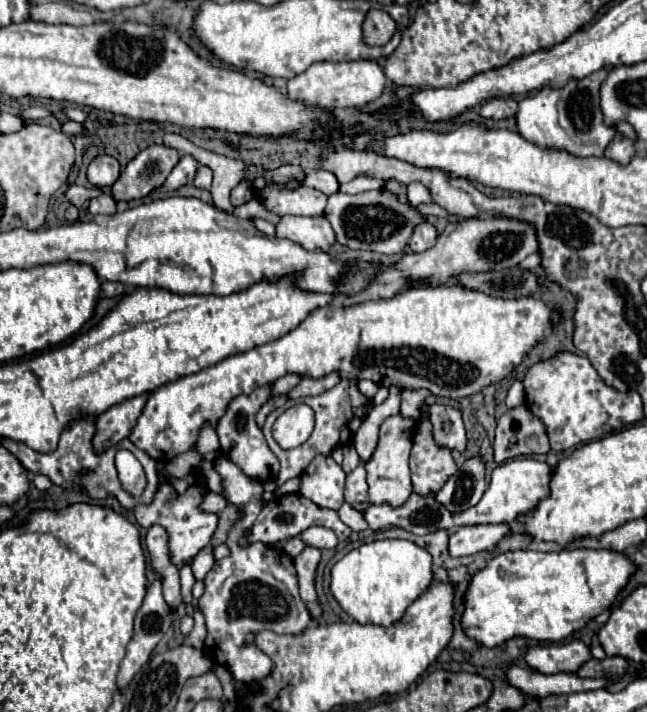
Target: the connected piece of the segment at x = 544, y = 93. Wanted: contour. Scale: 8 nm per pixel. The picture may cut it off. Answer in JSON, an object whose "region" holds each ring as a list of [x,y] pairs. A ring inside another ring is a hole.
{"region":[[[601,69],[583,79],[567,81],[563,89],[541,89],[537,93],[527,95],[519,103],[517,111],[519,133],[527,141],[543,149],[569,151],[575,157],[601,157],[607,143],[617,131],[615,127],[603,125],[603,115],[599,109],[599,87],[605,77],[607,71]]]}

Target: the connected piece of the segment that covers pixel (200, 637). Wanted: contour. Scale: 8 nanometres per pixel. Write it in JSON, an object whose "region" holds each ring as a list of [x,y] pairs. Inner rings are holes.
{"region":[[[193,600],[193,607],[194,626],[191,633],[183,640],[183,644],[202,649],[204,648],[204,643],[202,642],[205,641],[207,634],[205,619],[201,610],[197,607],[197,600]]]}

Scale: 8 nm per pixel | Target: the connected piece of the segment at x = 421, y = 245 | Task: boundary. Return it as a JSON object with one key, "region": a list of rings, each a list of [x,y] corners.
{"region":[[[425,221],[425,223],[417,225],[417,231],[413,231],[413,235],[409,239],[409,247],[413,253],[421,253],[421,251],[427,251],[429,247],[433,247],[435,241],[437,241],[437,231],[429,221]]]}

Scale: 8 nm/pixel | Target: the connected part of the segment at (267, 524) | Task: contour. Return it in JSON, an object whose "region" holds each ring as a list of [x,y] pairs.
{"region":[[[293,493],[293,495],[281,495],[281,497],[273,497],[271,501],[267,501],[251,529],[251,533],[247,537],[243,537],[243,545],[253,543],[253,541],[261,541],[265,545],[273,545],[277,541],[285,541],[295,537],[297,533],[305,531],[311,525],[331,525],[331,529],[335,531],[339,541],[345,541],[351,535],[351,529],[339,519],[339,513],[333,509],[325,509],[325,507],[317,507],[311,499],[303,497],[301,493]]]}

